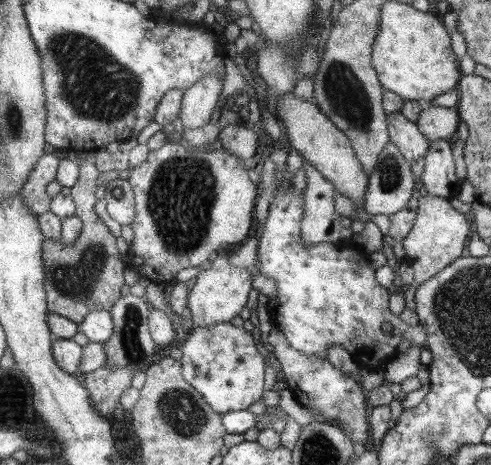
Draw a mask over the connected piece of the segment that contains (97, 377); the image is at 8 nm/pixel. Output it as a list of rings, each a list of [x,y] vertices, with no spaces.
[[[107,366],[82,378],[87,388],[91,390],[93,402],[99,412],[110,419],[116,412],[116,406],[120,404],[124,392],[132,386],[134,370],[132,368],[113,370]]]

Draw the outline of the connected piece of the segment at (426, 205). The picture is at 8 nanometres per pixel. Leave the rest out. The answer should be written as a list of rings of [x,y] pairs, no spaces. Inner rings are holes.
[[[420,181],[420,197],[418,197],[418,211],[414,220],[414,224],[410,232],[404,237],[402,244],[405,250],[406,262],[414,270],[414,279],[407,291],[403,293],[405,298],[404,307],[410,310],[416,310],[414,296],[417,288],[432,276],[438,275],[449,264],[455,262],[456,259],[462,257],[466,240],[470,236],[470,228],[468,228],[468,220],[466,215],[460,214],[456,208],[452,208],[452,204],[444,197],[430,195],[426,191],[426,187]]]

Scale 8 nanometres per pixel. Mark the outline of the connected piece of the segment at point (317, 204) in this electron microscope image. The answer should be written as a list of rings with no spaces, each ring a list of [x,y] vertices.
[[[303,161],[307,185],[304,189],[304,218],[302,222],[302,242],[308,246],[316,246],[320,242],[336,243],[348,239],[351,229],[340,224],[339,215],[334,206],[338,194],[334,184],[326,177]]]

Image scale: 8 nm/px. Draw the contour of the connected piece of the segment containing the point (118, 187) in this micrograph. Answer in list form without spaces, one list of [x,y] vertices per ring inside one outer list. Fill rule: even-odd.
[[[115,179],[108,183],[107,209],[120,224],[128,226],[134,220],[134,191],[129,179]]]

